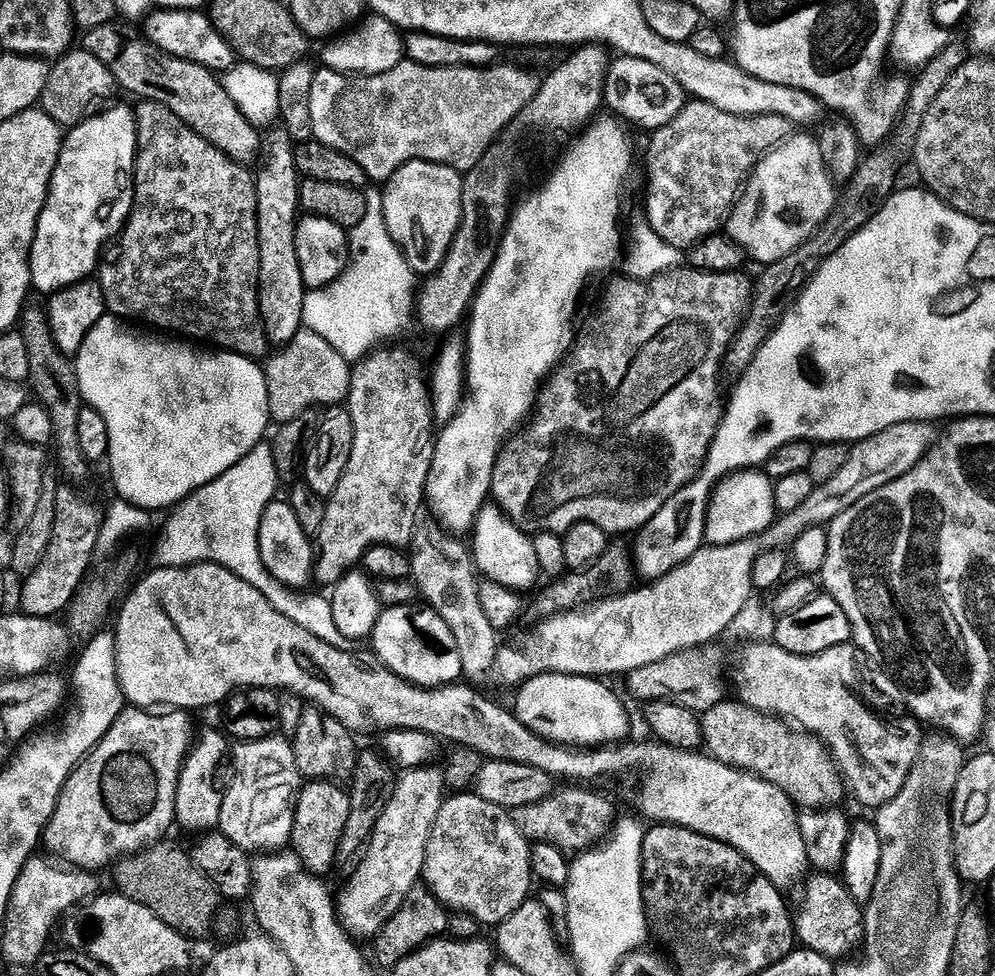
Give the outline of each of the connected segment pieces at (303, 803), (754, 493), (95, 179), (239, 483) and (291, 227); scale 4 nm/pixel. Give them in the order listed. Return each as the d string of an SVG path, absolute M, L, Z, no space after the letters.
M314 780L305 785L296 800L296 813L291 813L290 816L293 822L290 848L301 860L305 871L324 878L332 867L337 867L338 844L342 839L346 820L350 818L351 798L344 788L339 788L339 783L330 780Z
M741 470L721 480L708 502L708 520L704 523L704 538L709 545L733 544L758 536L778 519L773 481L760 470Z
M119 104L89 115L92 116L89 120L82 121L72 133L67 133L64 149L60 151L58 158L58 166L52 175L52 184L48 188L48 200L40 215L36 237L32 243L32 288L35 291L53 294L60 289L87 281L93 275L91 272L95 273L101 263L100 251L103 250L104 243L112 235L113 239L128 223L128 213L132 211L134 195L138 125L135 111Z
M260 441L234 467L223 472L214 482L192 492L187 499L181 501L175 507L174 513L176 512L176 516L165 524L162 537L158 540L154 552L155 563L163 568L182 568L199 563L221 564L235 573L236 576L242 577L244 581L254 586L283 617L294 622L296 627L306 630L307 633L314 634L316 638L322 639L328 645L347 651L350 642L341 634L334 620L331 599L325 595L324 597L304 596L308 594L301 594L286 587L266 570L265 563L262 562L260 554L261 516L266 506L271 504L277 497L279 493L277 490L280 489L280 485L281 481L277 474L272 445L269 441Z
M282 126L269 129L261 139L260 159L264 166L255 173L256 181L256 225L259 244L259 310L263 318L264 331L269 343L281 348L290 343L303 327L303 302L307 288L302 278L301 263L298 262L296 225L300 212L300 175L295 166L295 143Z

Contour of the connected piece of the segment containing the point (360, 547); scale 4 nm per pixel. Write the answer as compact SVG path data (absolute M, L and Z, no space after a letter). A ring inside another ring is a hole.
M377 347L365 358L355 361L351 369L346 409L353 420L353 448L337 489L326 500L328 509L320 520L320 533L314 536L314 580L317 585L335 586L363 561L366 551L376 545L392 545L399 549L411 545L415 514L426 500L425 488L432 473L429 448L434 440L430 380L426 368L424 372L414 353L404 348L390 348Z

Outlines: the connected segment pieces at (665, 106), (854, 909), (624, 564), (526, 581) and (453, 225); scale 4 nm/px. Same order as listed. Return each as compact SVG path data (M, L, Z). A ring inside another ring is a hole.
M620 56L616 59L611 61L606 71L603 99L605 107L610 108L613 111L611 113L619 119L646 132L653 132L668 125L688 102L688 96L676 78L642 59L630 56Z
M818 872L805 881L804 896L793 917L793 929L803 947L838 960L847 955L846 948L852 950L860 940L863 941L864 916L861 905L850 895L844 882L834 877L826 872Z
M620 542L609 543L607 550L602 554L602 558L588 569L583 569L578 573L565 573L561 582L551 581L549 583L551 585L546 587L533 603L530 602L525 607L522 616L523 621L527 621L530 626L535 626L550 617L560 615L562 612L575 611L591 603L596 603L597 600L608 599L611 596L620 595L624 592L631 592L638 580L638 569L634 563L634 552L629 545L627 548L624 544L616 543Z
M486 504L481 509L472 527L473 534L472 557L483 577L519 592L526 591L539 578L540 571L531 537L505 516L499 505Z
M415 160L401 166L383 187L383 216L388 234L392 232L457 232L461 224L462 194L466 190L457 167Z

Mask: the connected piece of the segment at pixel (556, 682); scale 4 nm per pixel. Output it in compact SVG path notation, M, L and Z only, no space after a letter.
M547 672L541 676L535 676L533 680L528 680L522 685L519 685L516 696L516 706L514 705L517 716L520 718L528 728L535 730L539 734L543 734L550 743L557 745L567 745L578 749L599 748L603 745L613 745L617 742L627 741L630 734L628 734L628 712L624 709L624 704L607 688L605 681L600 678L593 678L590 676L567 676L566 674L558 674L557 672Z

